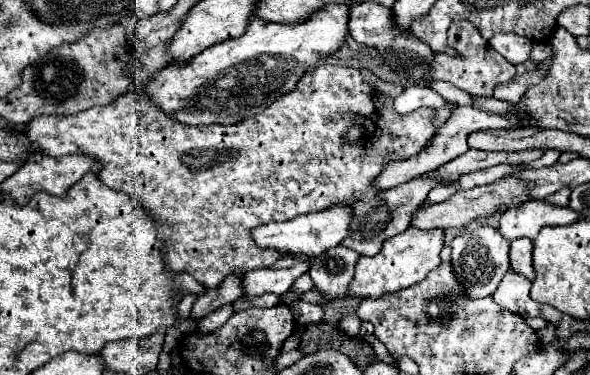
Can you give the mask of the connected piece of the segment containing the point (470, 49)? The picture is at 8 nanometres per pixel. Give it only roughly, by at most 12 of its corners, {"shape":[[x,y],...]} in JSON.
{"shape":[[453,22],[436,52],[430,79],[493,96],[515,76],[467,22]]}

